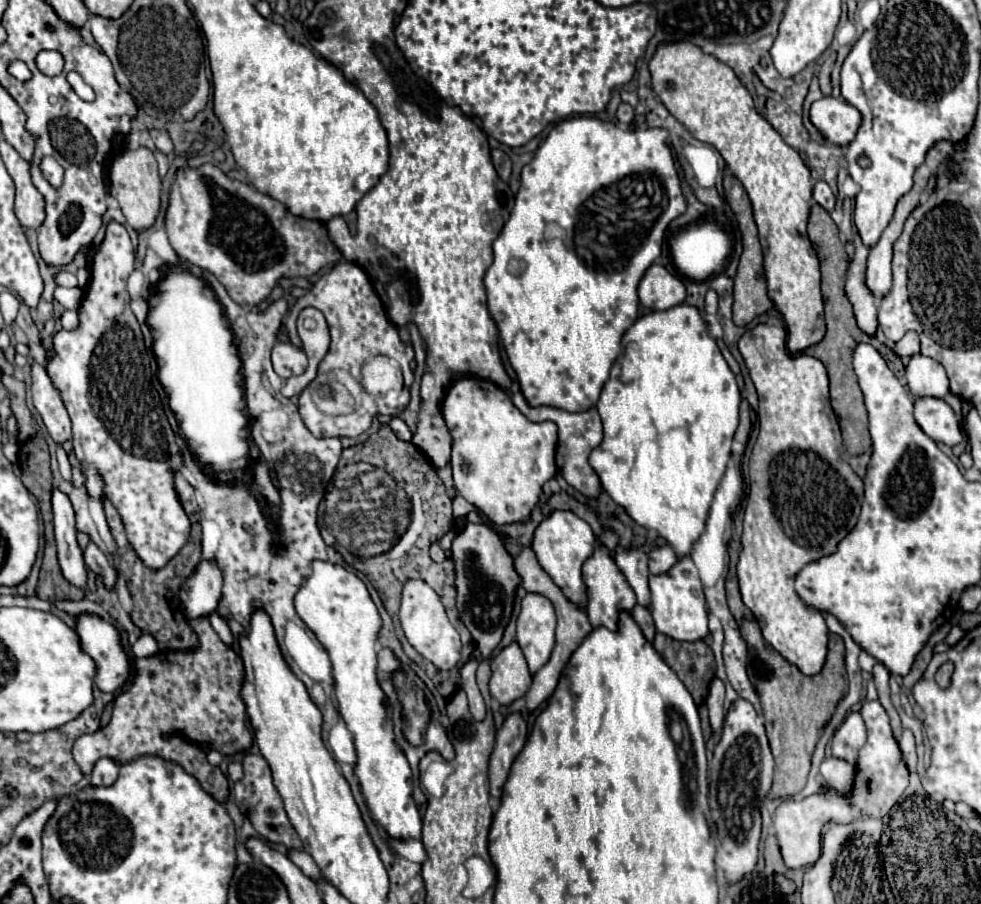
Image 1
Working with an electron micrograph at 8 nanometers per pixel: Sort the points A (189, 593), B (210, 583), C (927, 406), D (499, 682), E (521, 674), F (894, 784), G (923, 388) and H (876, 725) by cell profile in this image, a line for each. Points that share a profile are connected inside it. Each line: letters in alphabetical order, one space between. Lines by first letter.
A B
C
D E
F H
G

